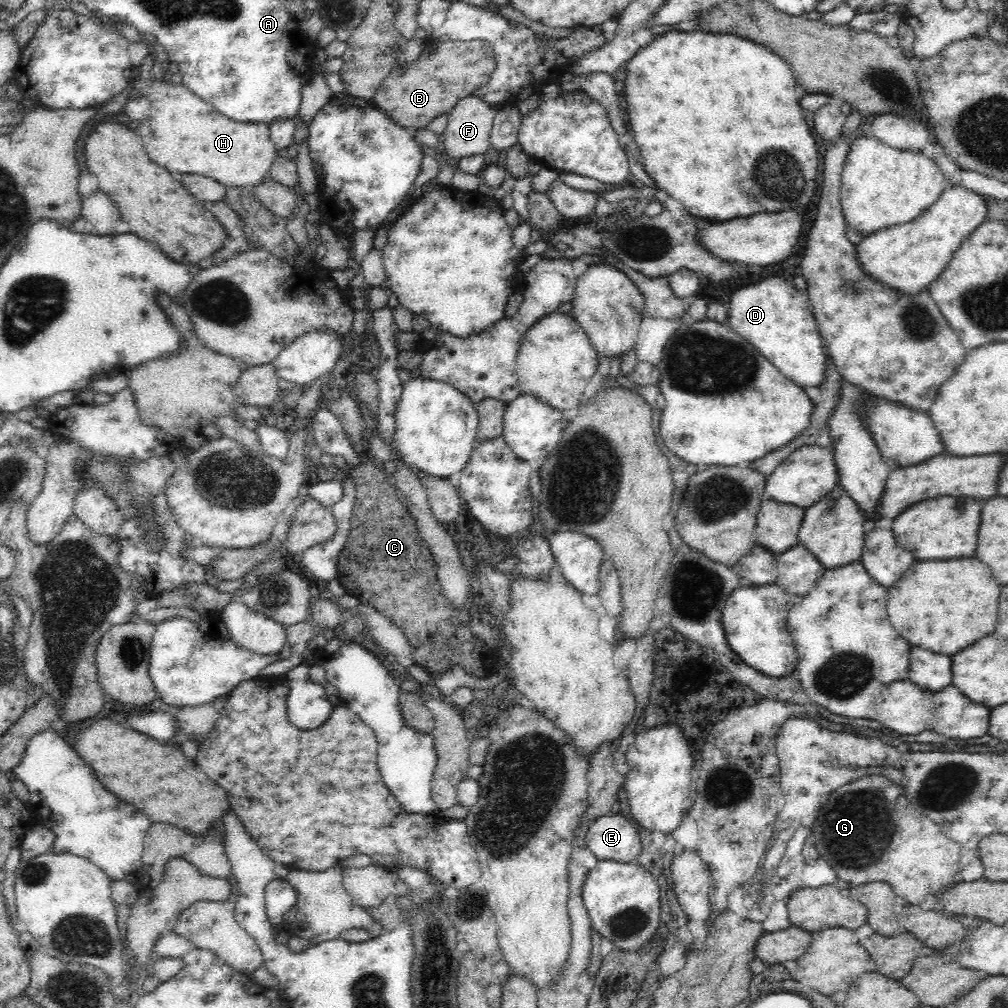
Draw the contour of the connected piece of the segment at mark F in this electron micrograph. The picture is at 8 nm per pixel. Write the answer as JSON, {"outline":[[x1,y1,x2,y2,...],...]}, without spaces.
{"outline":[[472,94,464,97,447,115,444,148,449,158,483,154,491,145,489,138,498,107]]}

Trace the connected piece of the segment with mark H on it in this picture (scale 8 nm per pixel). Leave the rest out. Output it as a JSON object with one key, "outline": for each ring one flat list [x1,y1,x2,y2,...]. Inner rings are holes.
{"outline":[[147,55,138,78,131,83,134,95,151,101,149,116,139,122,136,134,142,139,149,157,170,172,210,176,227,189,258,186,271,169,277,155,266,123,235,122,206,104,183,84,158,81,150,75,154,56]]}

